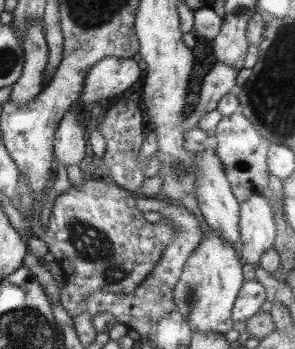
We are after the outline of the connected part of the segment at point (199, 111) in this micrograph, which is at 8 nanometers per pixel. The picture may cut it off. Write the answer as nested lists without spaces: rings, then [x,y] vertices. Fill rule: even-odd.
[[[221,62],[213,65],[201,83],[199,103],[192,112],[183,117],[182,128],[184,130],[195,128],[205,114],[218,107],[221,98],[225,97],[236,85],[237,74],[239,73],[232,66]]]

